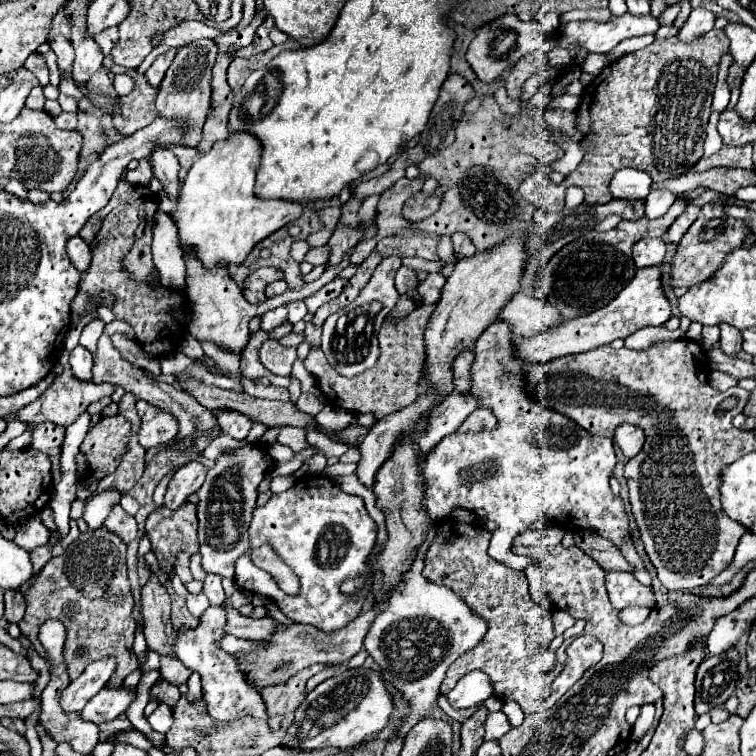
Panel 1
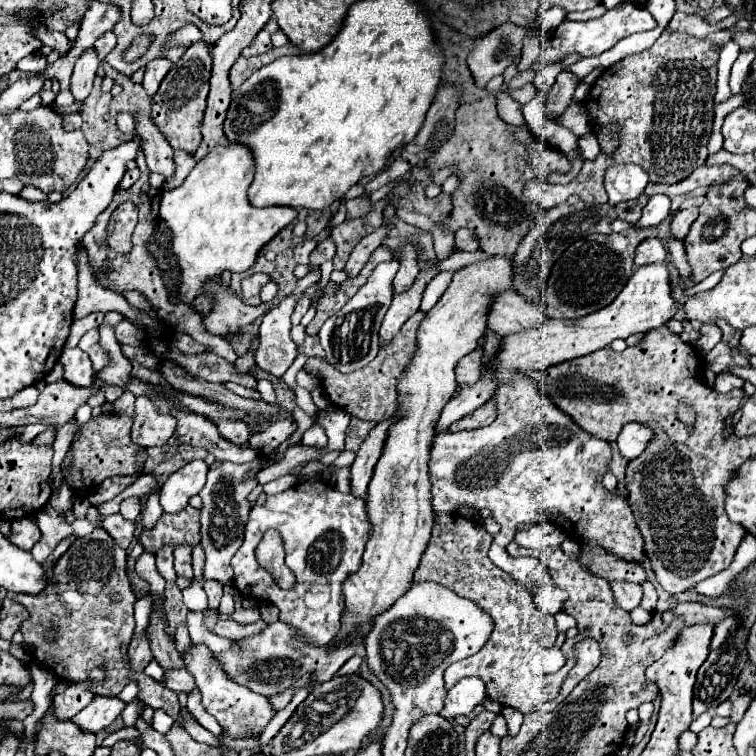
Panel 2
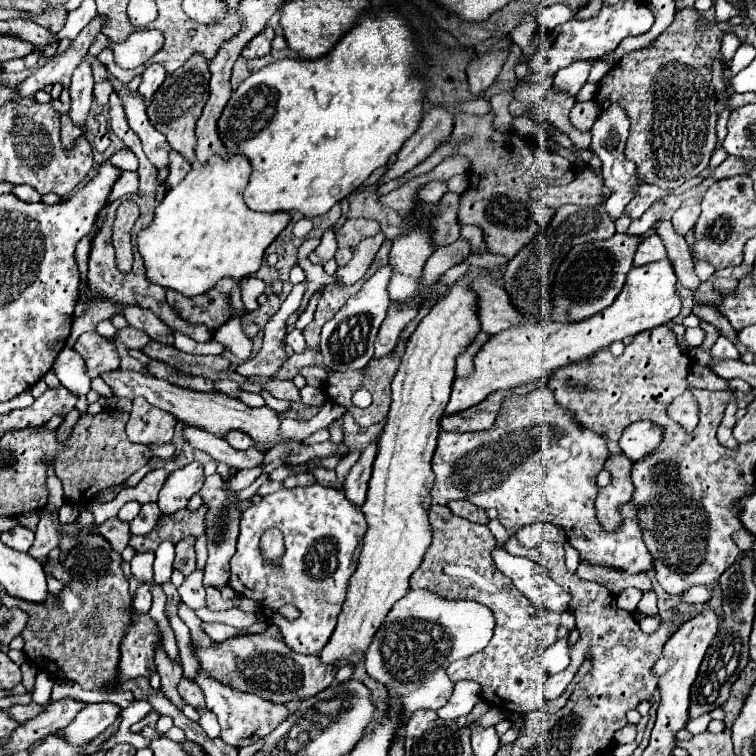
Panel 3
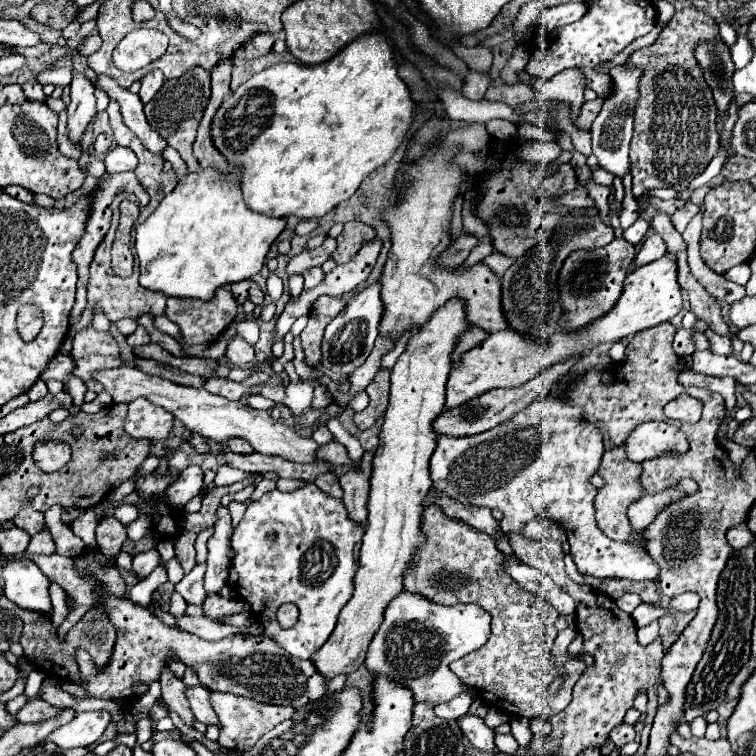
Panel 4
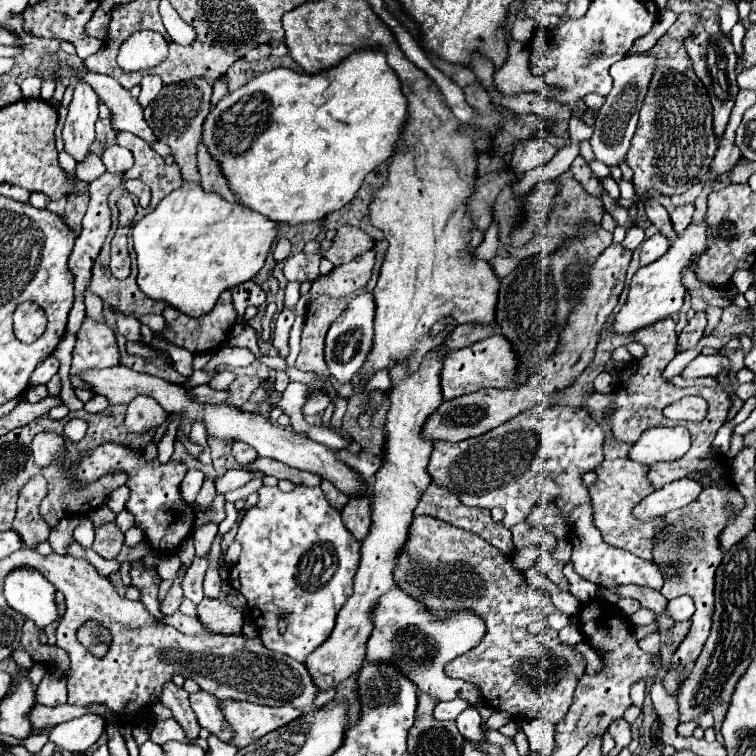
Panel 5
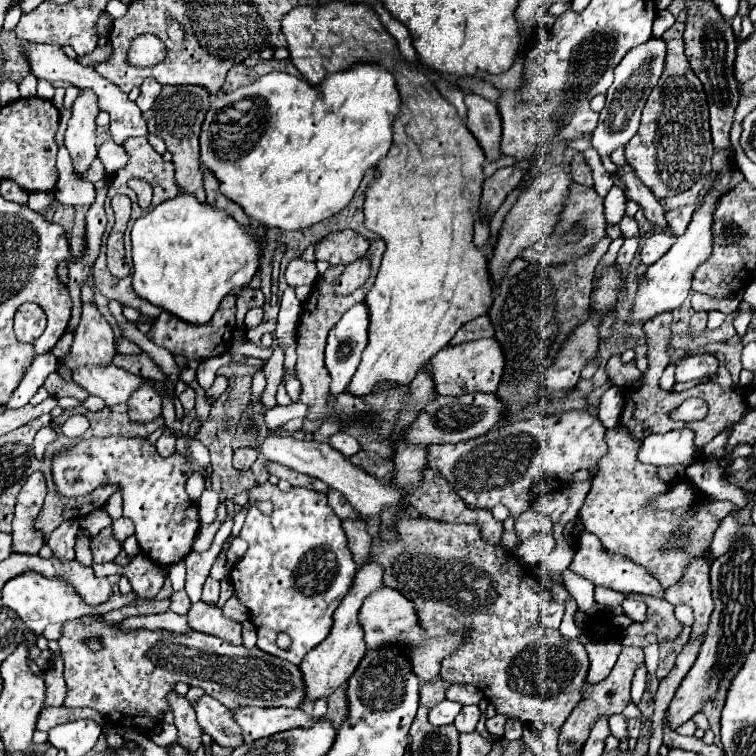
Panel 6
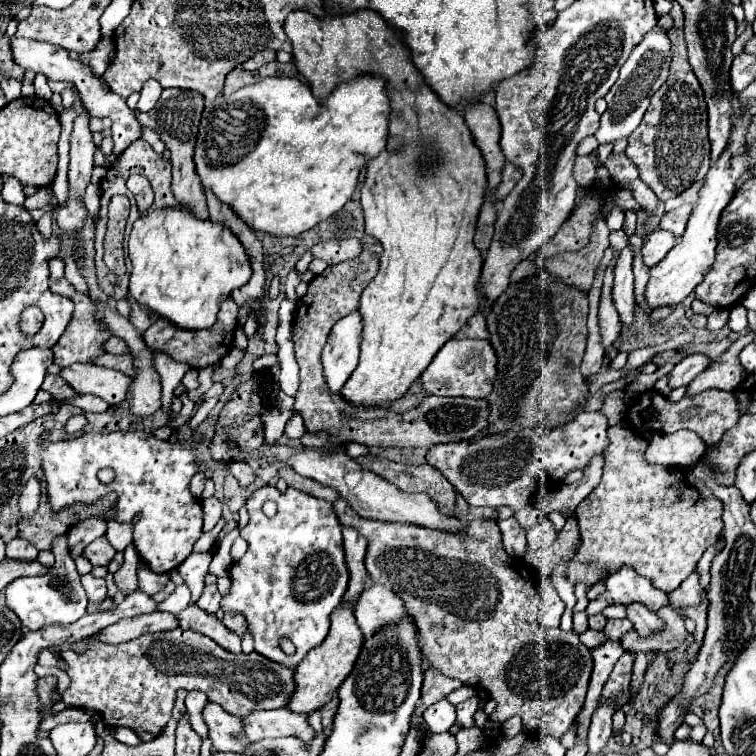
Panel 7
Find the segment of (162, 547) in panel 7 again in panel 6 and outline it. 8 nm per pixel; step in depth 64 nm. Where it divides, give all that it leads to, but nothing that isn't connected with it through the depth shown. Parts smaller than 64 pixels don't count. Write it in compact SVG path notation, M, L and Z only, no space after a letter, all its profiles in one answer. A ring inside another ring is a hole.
M108 436L108 438L88 438L80 440L72 448L62 448L52 458L52 480L56 486L56 492L64 498L76 498L90 494L98 486L116 484L122 492L122 508L124 518L130 518L136 526L136 540L140 550L158 566L174 566L180 560L184 560L194 544L194 538L200 528L200 516L198 506L188 498L184 484L188 476L192 474L192 462L180 454L172 454L168 458L162 458L156 452L156 446L150 444L146 438L126 438L126 436Z

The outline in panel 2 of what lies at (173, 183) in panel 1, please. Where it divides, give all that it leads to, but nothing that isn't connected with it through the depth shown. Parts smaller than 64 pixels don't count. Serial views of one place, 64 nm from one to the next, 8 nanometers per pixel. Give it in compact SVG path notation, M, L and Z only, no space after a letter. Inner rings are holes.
M136 114L134 126L136 126L136 134L144 140L142 150L144 150L148 168L152 172L158 172L158 174L164 174L166 178L170 178L174 174L174 160L172 160L174 150L172 150L172 146L158 132L152 118L148 118L144 114Z

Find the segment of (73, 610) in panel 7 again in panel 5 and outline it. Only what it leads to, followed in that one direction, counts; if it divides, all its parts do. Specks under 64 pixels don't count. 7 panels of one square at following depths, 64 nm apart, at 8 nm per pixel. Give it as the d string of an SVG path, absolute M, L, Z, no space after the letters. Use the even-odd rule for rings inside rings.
M66 516L56 529L51 530L48 541L53 545L53 551L59 555L67 554L67 547L73 541L73 531L78 523L77 516ZM18 568L6 576L4 598L10 608L36 624L42 632L40 642L46 642L44 628L60 618L54 584L32 568Z

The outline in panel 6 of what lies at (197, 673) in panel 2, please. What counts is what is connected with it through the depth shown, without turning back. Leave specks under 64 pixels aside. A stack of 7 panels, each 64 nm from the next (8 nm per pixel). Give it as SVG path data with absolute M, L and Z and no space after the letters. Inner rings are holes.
M238 708L234 720L242 728L244 742L256 742L292 728L308 728L312 718L302 708Z

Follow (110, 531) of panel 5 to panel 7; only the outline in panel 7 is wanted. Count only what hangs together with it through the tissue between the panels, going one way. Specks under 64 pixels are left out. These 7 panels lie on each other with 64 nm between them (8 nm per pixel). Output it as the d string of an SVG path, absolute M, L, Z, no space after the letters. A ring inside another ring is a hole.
M106 536L96 538L84 550L84 556L90 560L92 566L108 566L108 562L114 558L114 554L116 554L116 550L110 546Z

